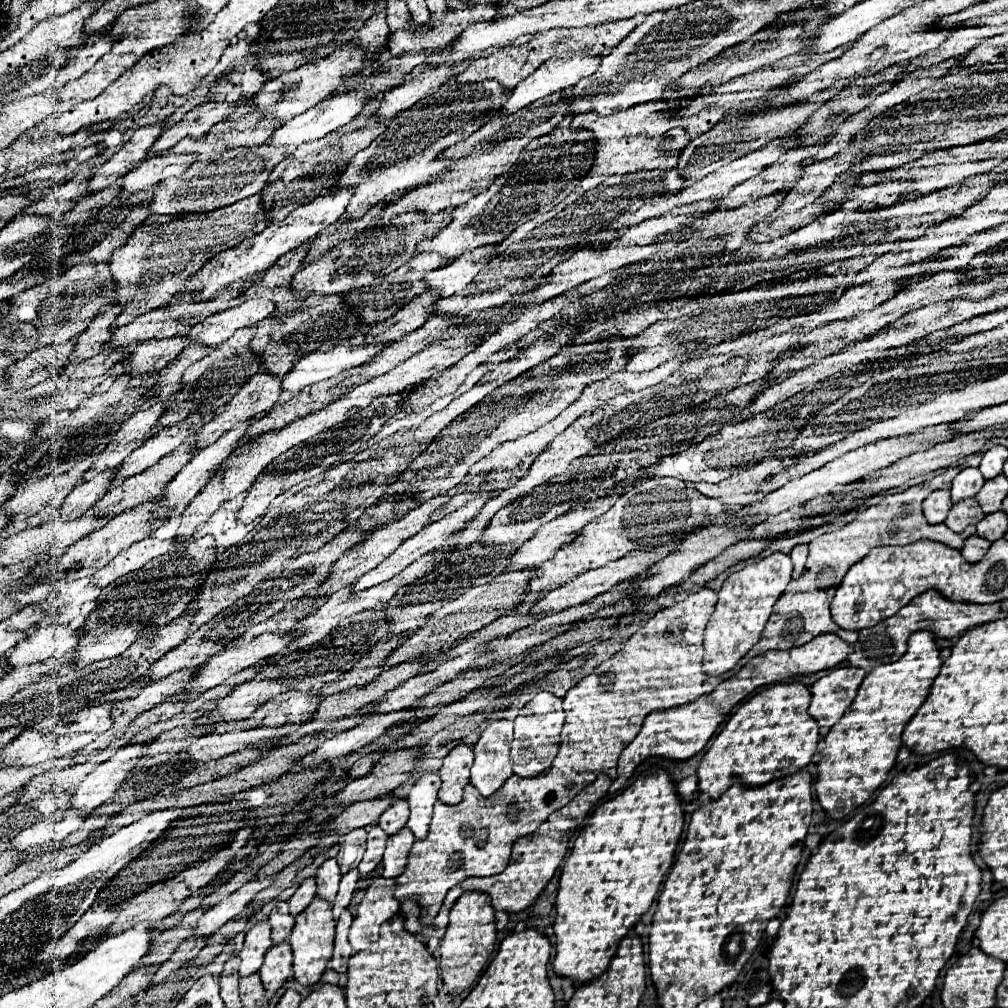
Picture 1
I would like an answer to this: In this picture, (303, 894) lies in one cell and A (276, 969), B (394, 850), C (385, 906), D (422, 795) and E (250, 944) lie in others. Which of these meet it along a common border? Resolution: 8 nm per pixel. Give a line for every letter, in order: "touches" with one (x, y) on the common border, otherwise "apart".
A: apart
B: apart
C: apart
D: apart
E: apart

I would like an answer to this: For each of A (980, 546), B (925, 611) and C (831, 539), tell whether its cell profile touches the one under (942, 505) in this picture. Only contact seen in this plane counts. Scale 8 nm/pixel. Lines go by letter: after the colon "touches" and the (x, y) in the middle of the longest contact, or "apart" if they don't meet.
A: apart
B: apart
C: touches (926, 520)

